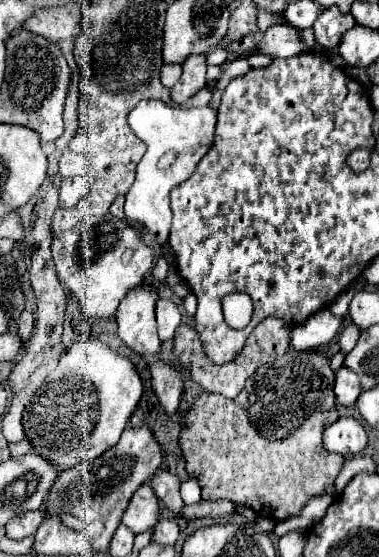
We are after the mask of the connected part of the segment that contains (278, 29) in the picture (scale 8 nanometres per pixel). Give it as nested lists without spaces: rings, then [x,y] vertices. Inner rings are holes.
[[[275,24],[265,32],[255,52],[269,58],[287,58],[303,50],[305,46],[299,40],[299,32],[295,32],[295,28],[287,28],[287,24]]]

